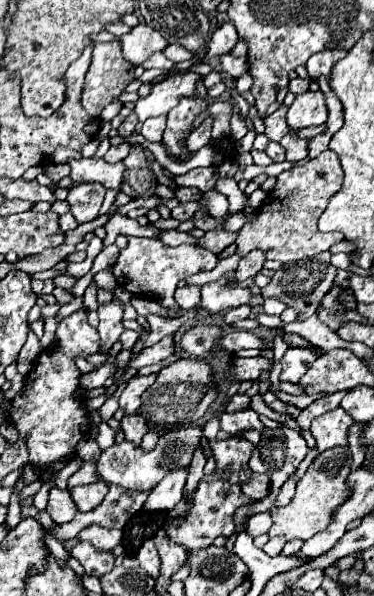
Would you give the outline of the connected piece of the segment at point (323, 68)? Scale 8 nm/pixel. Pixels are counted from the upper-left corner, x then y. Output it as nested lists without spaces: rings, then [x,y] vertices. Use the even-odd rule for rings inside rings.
[[[333,49],[333,51],[321,51],[321,53],[315,53],[309,61],[307,61],[307,71],[309,71],[309,77],[311,79],[317,79],[317,77],[327,77],[331,79],[331,69],[333,65],[345,57],[345,49]]]

